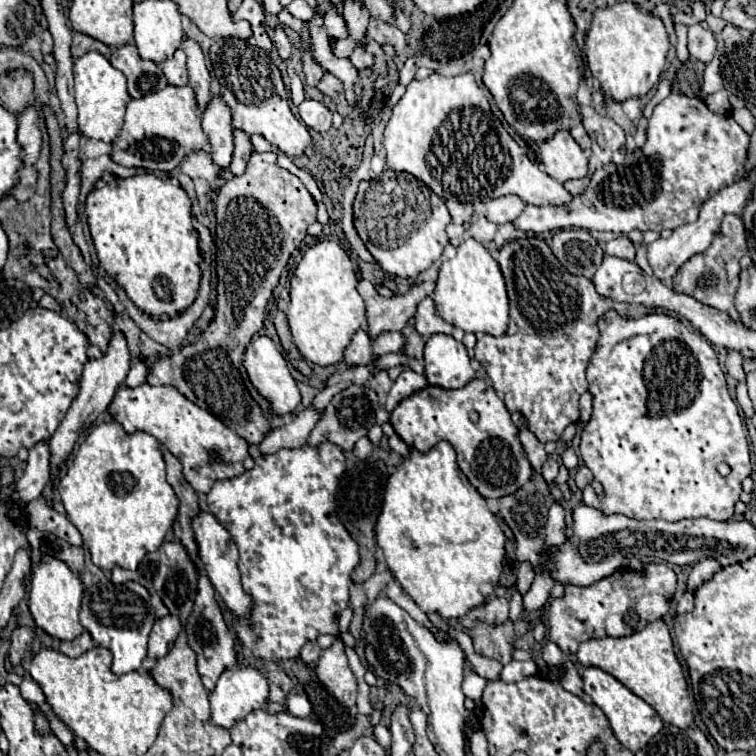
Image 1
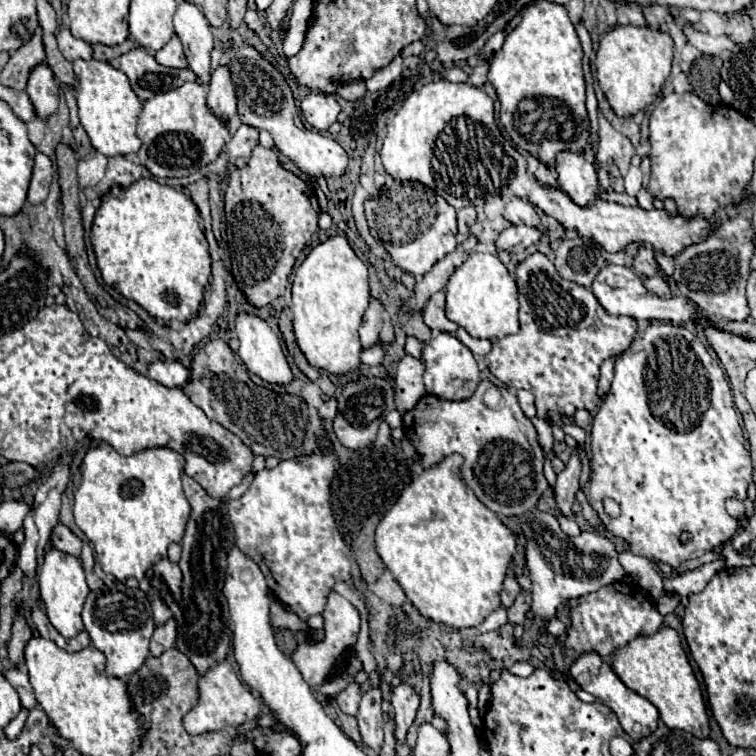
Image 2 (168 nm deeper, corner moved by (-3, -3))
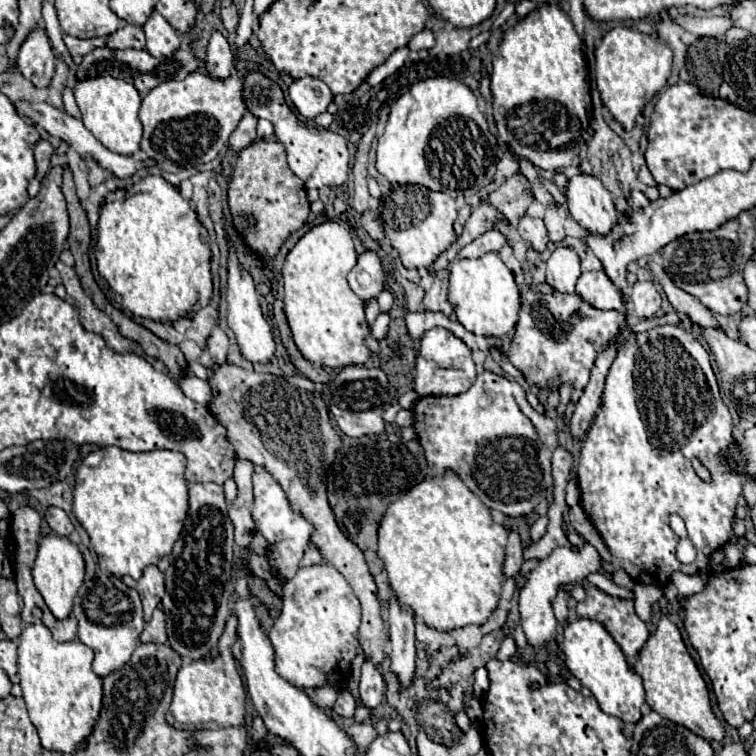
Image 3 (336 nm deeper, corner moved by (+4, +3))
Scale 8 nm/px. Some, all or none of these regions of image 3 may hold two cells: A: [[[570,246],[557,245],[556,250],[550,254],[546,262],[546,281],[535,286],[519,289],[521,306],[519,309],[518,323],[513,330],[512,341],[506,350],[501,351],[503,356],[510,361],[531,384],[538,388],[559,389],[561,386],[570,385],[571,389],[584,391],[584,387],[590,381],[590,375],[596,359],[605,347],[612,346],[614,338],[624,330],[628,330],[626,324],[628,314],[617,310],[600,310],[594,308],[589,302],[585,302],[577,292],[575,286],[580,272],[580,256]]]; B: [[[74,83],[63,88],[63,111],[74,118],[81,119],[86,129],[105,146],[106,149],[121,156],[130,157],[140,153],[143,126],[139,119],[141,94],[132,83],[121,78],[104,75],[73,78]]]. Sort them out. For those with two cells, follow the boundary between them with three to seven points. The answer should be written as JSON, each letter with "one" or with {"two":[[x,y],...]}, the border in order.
{"A":{"two":[[545,282],[561,292],[574,292]]},"B":{"two":[[71,84],[73,98],[81,118]]}}

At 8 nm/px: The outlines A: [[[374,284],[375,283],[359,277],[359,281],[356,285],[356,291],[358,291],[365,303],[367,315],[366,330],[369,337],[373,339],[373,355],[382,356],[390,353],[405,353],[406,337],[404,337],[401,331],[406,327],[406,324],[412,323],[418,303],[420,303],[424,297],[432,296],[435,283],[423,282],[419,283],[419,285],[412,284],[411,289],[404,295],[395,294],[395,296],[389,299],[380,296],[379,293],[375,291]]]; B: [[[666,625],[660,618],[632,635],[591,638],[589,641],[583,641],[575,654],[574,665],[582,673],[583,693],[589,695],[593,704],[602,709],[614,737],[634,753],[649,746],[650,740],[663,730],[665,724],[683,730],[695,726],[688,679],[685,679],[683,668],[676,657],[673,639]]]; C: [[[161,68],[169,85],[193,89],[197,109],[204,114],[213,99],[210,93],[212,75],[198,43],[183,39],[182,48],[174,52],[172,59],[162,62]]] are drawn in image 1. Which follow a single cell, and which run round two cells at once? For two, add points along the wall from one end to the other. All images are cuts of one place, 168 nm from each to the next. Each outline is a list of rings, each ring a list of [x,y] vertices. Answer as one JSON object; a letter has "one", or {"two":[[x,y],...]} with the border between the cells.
{"A":{"two":[[400,332],[386,331],[373,340]]},"B":{"two":[[581,670],[585,666],[597,666],[605,670],[642,698],[665,723]]},"C":{"two":[[182,48],[187,56],[188,85]]}}

